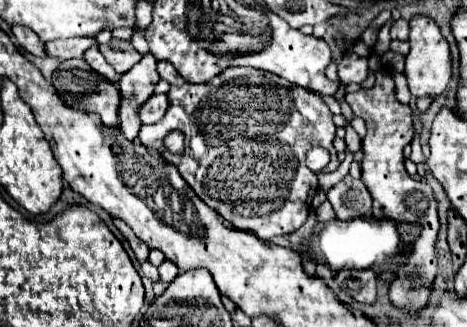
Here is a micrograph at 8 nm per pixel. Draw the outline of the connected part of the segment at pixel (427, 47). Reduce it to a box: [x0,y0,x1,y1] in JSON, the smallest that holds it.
[405,16,451,98]

